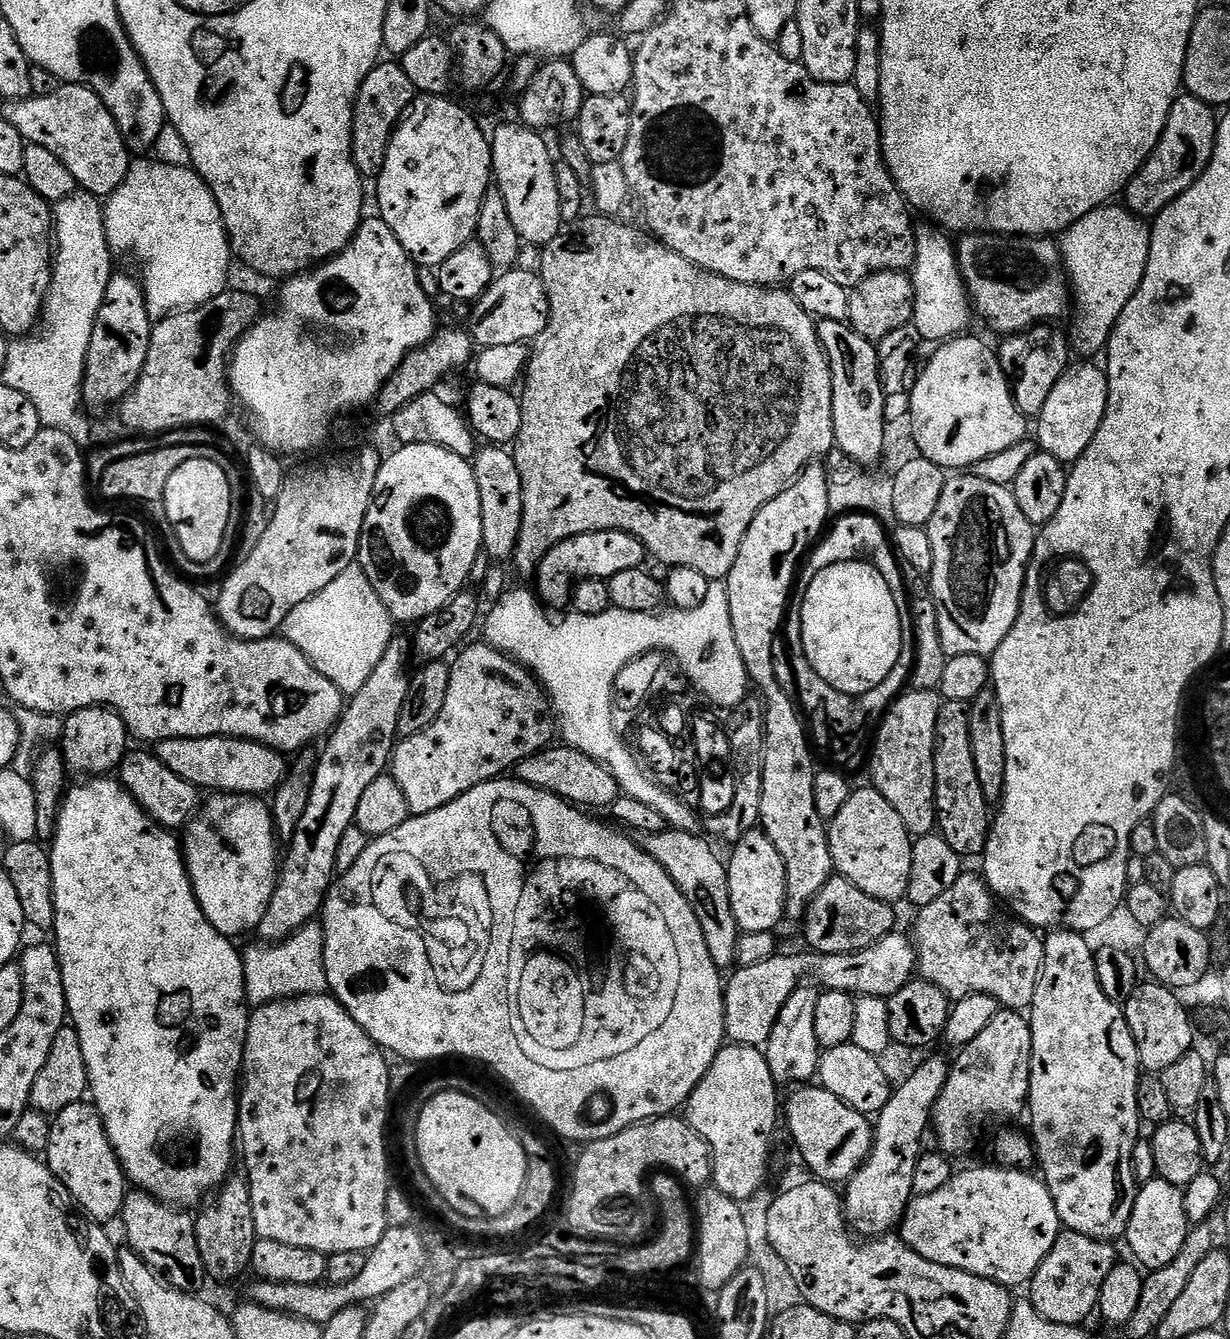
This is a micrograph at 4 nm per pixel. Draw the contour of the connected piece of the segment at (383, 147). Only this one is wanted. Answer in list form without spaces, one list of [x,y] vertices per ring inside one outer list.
[[[377,62],[370,74],[366,74],[366,82],[358,90],[356,109],[352,119],[352,153],[365,181],[375,182],[380,179],[386,166],[386,154],[390,150],[392,135],[412,106],[412,101],[418,95],[417,81],[413,73],[403,68],[403,63],[384,64]]]

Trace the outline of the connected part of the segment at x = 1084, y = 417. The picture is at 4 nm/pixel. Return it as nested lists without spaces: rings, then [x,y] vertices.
[[[1092,362],[1073,363],[1062,378],[1050,390],[1050,398],[1046,398],[1046,406],[1042,406],[1038,417],[1040,425],[1036,428],[1035,439],[1041,452],[1049,452],[1064,465],[1071,466],[1076,459],[1090,446],[1090,438],[1098,434],[1098,426],[1102,426],[1102,418],[1108,405],[1108,378],[1103,367],[1095,368]]]

